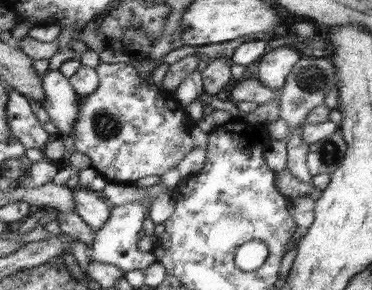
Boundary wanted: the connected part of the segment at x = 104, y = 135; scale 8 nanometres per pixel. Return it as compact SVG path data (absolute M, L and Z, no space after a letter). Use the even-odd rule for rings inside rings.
M100 62L96 71L99 88L79 101L75 127L72 131L75 139L74 151L89 157L92 167L107 182L135 184L139 178L145 176L161 176L178 166L191 150L195 150L196 143L190 135L192 129L190 117L173 92L167 92L153 82L141 78L137 69L123 62Z

